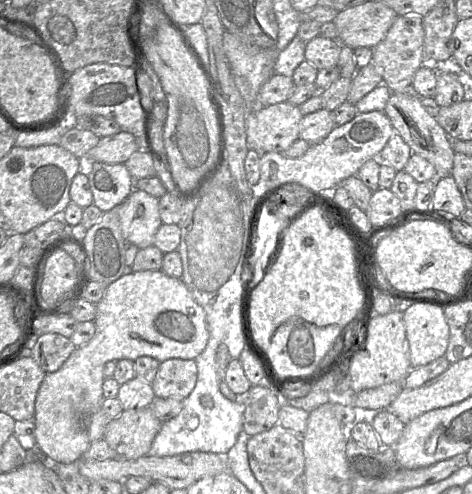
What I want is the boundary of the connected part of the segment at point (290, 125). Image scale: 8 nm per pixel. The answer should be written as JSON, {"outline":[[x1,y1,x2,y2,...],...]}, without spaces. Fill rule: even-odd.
{"outline":[[289,101,255,108,246,118,248,148,259,154,285,152,300,138,303,114]]}

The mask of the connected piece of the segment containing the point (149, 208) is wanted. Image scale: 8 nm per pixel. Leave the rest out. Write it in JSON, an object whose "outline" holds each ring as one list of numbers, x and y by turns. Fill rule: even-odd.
{"outline":[[133,189,119,204,119,221,127,242,139,249,154,245,156,233,162,224,159,199,143,190]]}

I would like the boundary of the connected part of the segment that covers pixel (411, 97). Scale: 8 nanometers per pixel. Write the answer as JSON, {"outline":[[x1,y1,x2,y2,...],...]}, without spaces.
{"outline":[[412,92,391,93,384,109,395,132,409,145,412,153,421,155,430,161,437,170,438,175,450,174,453,168,455,151,452,139,422,106,420,97]]}

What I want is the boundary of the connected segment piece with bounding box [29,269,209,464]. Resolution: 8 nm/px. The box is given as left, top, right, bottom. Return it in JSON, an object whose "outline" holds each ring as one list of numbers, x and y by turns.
{"outline":[[161,270,127,272,110,283,101,300,96,303,95,333,85,345,77,347,55,372,46,373,35,402,34,424,36,449,30,457,43,458,50,464,69,464,80,460,90,445,89,418,102,409,104,399,103,369,108,361,150,356,160,363,171,358,195,359,206,347,209,331,204,309,194,300,180,278,167,276]]}

